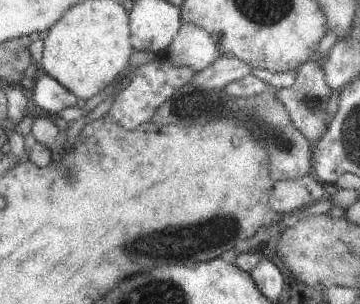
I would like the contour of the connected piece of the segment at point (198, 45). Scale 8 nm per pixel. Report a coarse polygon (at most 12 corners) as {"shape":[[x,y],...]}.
{"shape":[[183,22],[164,53],[196,72],[222,56],[213,35]]}

